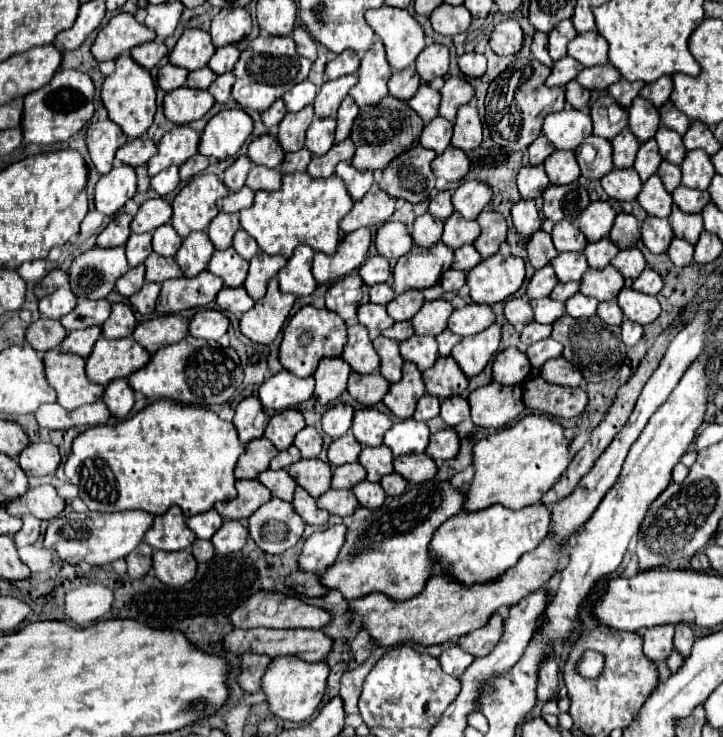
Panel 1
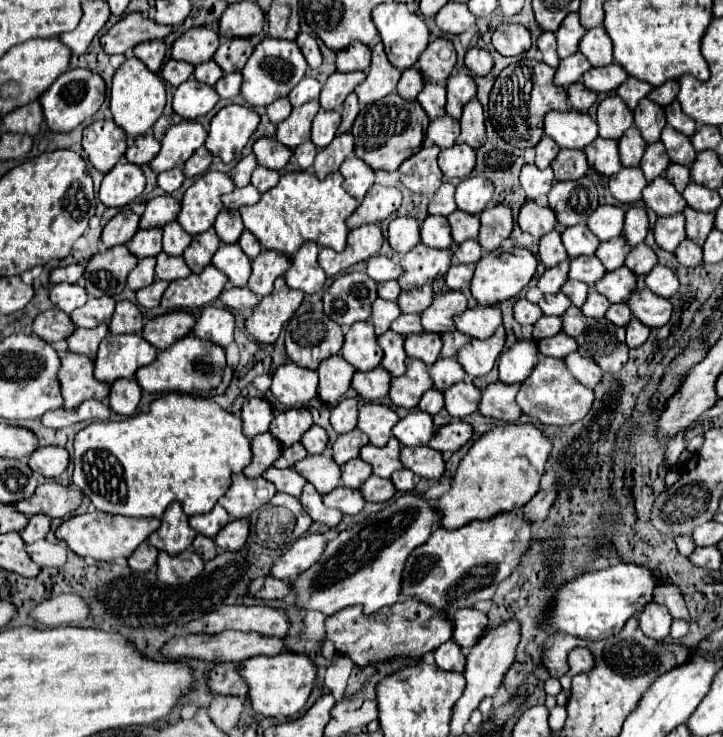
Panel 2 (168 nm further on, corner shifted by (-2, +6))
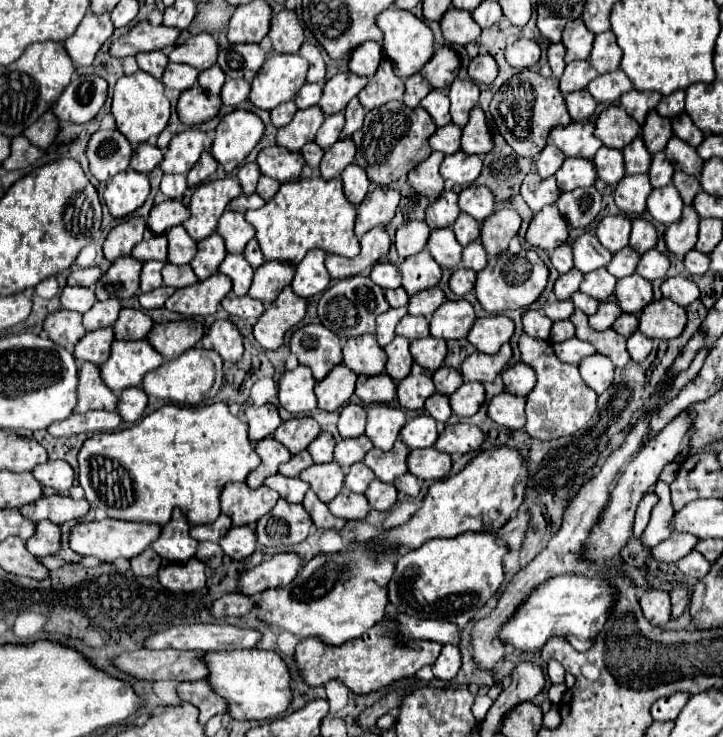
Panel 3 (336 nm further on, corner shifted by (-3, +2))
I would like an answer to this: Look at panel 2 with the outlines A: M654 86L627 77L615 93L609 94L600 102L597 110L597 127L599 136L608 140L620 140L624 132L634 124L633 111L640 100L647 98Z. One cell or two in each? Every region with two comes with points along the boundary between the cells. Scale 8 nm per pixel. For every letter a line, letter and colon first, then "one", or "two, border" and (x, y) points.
A: two, border (614, 93), (623, 102), (632, 112)

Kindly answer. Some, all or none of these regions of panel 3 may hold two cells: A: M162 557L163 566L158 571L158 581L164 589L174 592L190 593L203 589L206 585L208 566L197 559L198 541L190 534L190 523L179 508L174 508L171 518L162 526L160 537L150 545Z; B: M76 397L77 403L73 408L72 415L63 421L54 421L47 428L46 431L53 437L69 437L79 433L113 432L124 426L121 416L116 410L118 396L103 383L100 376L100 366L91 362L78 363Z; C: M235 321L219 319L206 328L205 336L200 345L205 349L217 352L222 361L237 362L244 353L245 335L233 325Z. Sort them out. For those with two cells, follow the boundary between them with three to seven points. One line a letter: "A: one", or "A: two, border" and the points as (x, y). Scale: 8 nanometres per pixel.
A: two, border (195, 556), (193, 555), (181, 563), (165, 564)
B: two, border (116, 410), (92, 409), (72, 414)
C: one

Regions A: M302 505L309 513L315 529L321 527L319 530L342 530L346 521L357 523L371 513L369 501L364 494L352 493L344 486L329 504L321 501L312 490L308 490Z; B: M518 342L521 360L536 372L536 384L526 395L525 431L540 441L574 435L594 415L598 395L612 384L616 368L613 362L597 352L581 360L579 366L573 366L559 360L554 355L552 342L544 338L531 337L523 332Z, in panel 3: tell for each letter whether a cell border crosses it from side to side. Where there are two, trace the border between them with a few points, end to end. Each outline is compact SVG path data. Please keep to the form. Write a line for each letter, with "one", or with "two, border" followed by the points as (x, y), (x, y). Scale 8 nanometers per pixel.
A: two, border (328, 504), (327, 506), (333, 514), (346, 520)
B: two, border (578, 366), (580, 377), (597, 396)

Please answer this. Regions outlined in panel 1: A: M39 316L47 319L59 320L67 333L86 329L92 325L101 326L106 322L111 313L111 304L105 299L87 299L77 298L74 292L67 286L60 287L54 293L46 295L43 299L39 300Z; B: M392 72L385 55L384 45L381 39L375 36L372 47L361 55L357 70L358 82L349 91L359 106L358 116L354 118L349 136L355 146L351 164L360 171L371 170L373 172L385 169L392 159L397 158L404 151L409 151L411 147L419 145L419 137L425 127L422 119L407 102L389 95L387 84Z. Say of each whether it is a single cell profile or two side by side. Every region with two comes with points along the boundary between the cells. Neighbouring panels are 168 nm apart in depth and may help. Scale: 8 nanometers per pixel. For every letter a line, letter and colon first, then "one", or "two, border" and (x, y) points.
A: two, border (78, 299), (73, 309), (59, 320)
B: two, border (388, 95), (374, 104), (367, 104), (359, 108)

